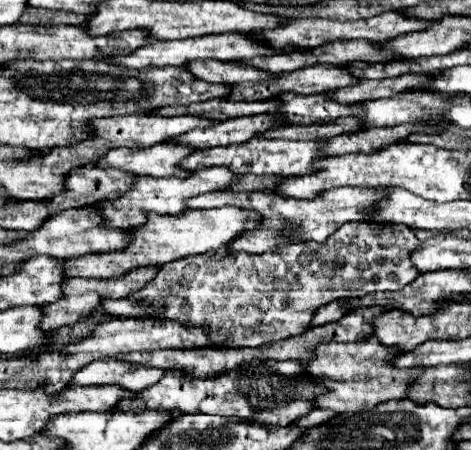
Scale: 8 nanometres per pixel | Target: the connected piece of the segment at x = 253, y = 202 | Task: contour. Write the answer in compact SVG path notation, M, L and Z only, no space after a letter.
M337 187L333 191L323 191L317 199L291 199L291 197L277 197L265 191L251 191L251 193L231 193L231 191L215 191L197 195L197 199L189 199L189 209L203 209L203 207L239 207L247 211L259 213L259 229L245 231L237 239L227 245L227 251L245 251L245 253L265 253L275 251L299 241L325 241L333 231L337 231L347 221L363 221L365 213L377 199L385 193L379 189L359 189L359 187Z

